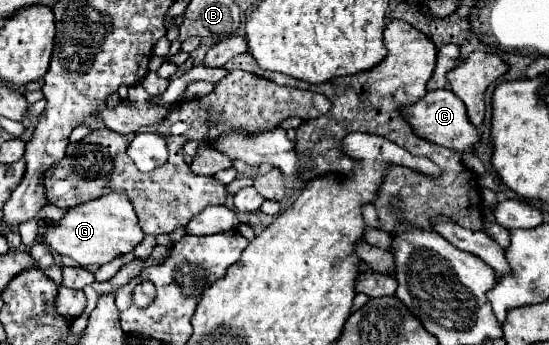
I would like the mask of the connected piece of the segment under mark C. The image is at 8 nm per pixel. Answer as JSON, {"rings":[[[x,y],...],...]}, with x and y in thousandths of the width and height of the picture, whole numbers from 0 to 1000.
{"rings":[[[821,261],[778,267],[774,284],[767,284],[760,301],[749,301],[749,307],[741,307],[734,319],[734,342],[752,365],[760,394],[767,394],[767,400],[774,400],[781,412],[803,417],[811,429],[825,429],[836,446],[862,441],[869,412],[872,412],[872,400],[876,400],[869,371],[851,342],[847,301]]]}

